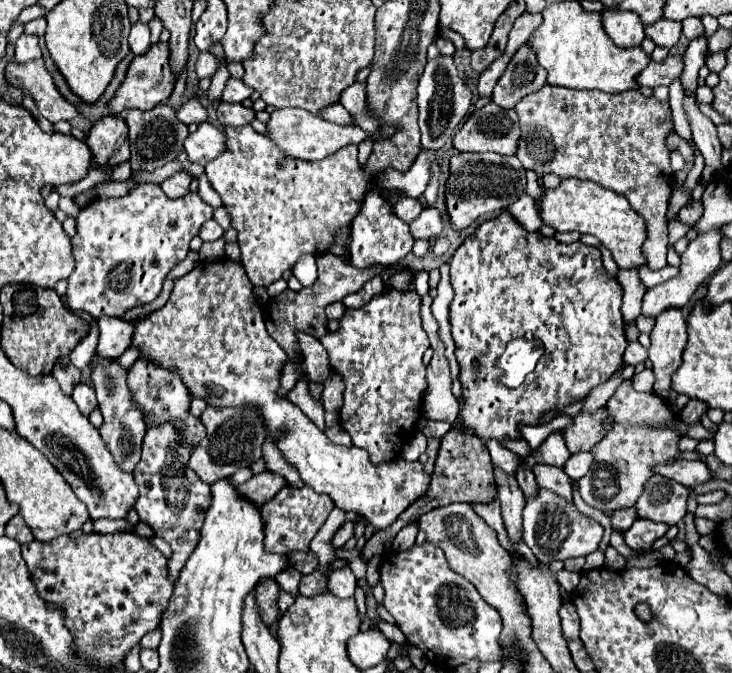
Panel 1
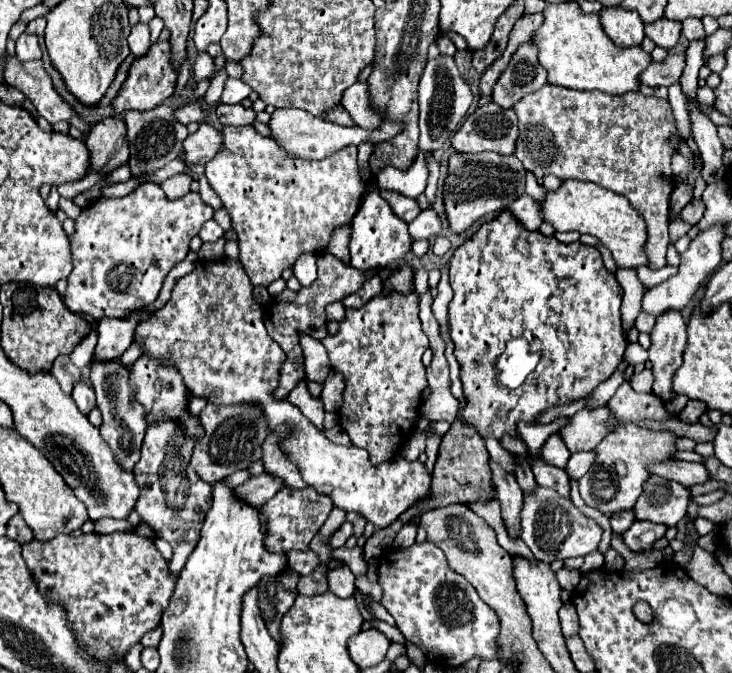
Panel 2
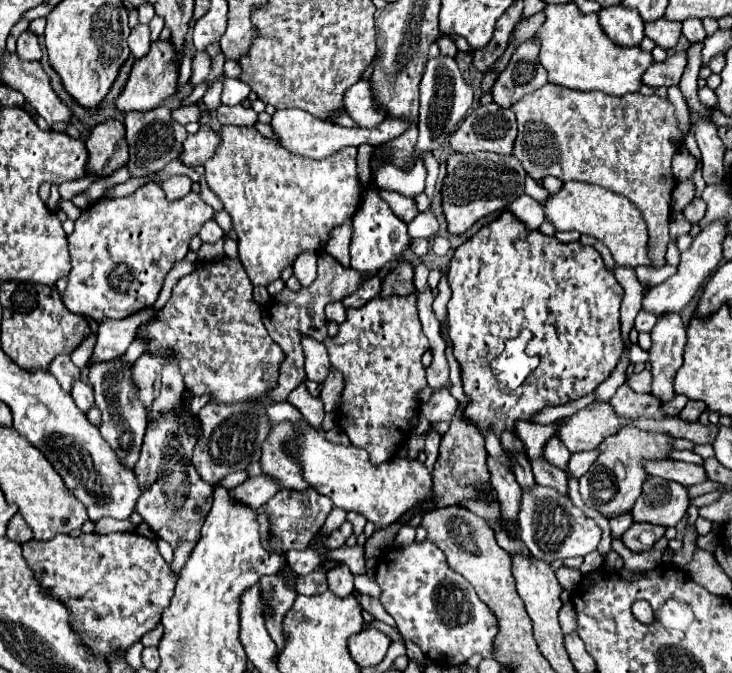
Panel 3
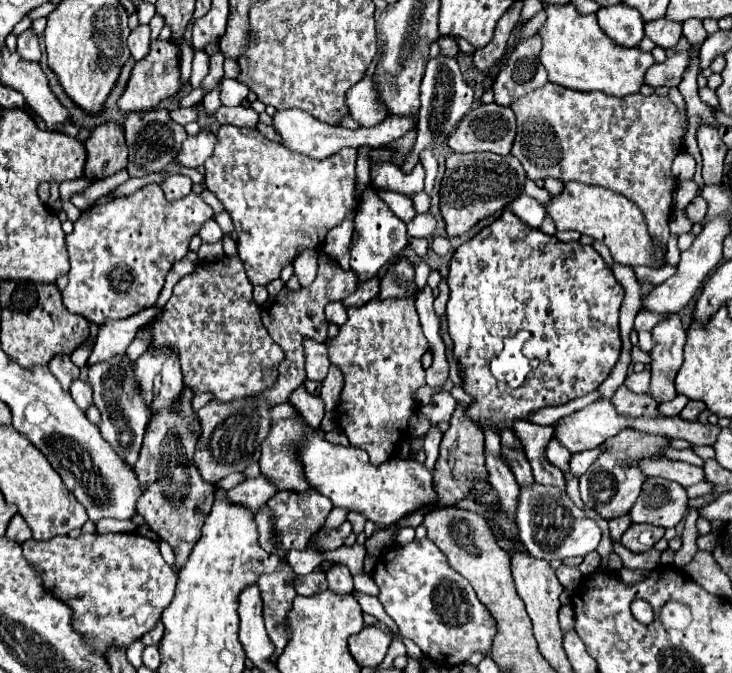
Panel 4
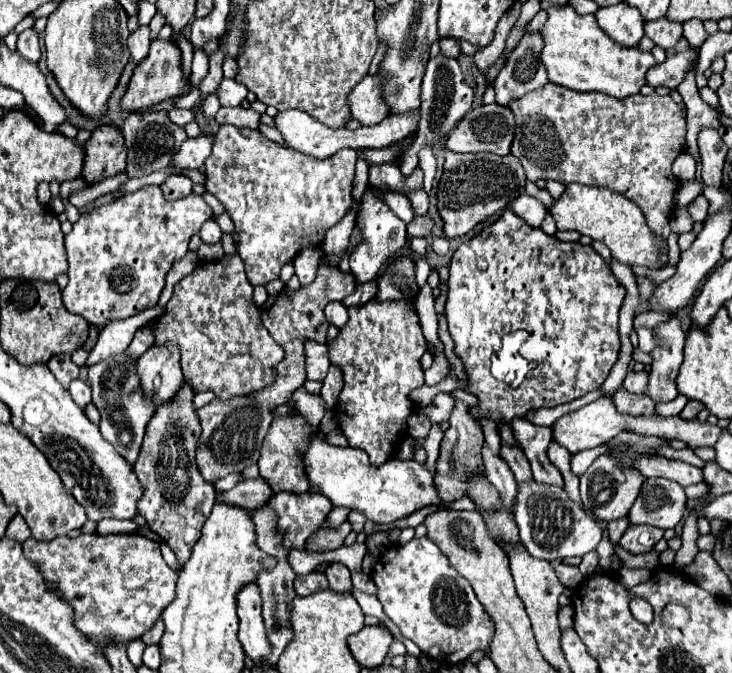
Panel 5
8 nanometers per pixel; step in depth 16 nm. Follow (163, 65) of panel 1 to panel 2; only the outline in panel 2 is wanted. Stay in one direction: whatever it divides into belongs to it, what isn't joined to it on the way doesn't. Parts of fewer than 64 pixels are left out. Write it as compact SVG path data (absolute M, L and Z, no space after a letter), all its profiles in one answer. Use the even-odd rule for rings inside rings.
M160 40L154 42L146 56L134 60L128 78L126 78L118 98L114 100L114 110L128 112L128 110L152 110L152 108L156 108L156 104L162 104L166 98L170 98L174 94L176 78L178 78L178 72L172 66L170 42L160 42Z

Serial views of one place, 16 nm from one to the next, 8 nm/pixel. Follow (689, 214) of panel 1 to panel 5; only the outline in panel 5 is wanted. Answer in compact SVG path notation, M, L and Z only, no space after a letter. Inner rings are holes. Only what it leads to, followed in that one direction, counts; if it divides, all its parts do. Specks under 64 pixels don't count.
M698 196L698 198L688 206L692 220L694 220L694 222L704 222L704 218L706 218L706 214L708 214L708 206L710 206L710 202L708 202L704 196Z

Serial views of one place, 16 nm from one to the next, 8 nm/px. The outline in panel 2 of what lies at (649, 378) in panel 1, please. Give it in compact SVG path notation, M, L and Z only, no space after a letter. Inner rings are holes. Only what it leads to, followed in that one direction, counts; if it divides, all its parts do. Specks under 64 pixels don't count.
M642 370L640 374L632 374L628 378L628 382L636 392L650 392L652 390L652 372L650 370Z

